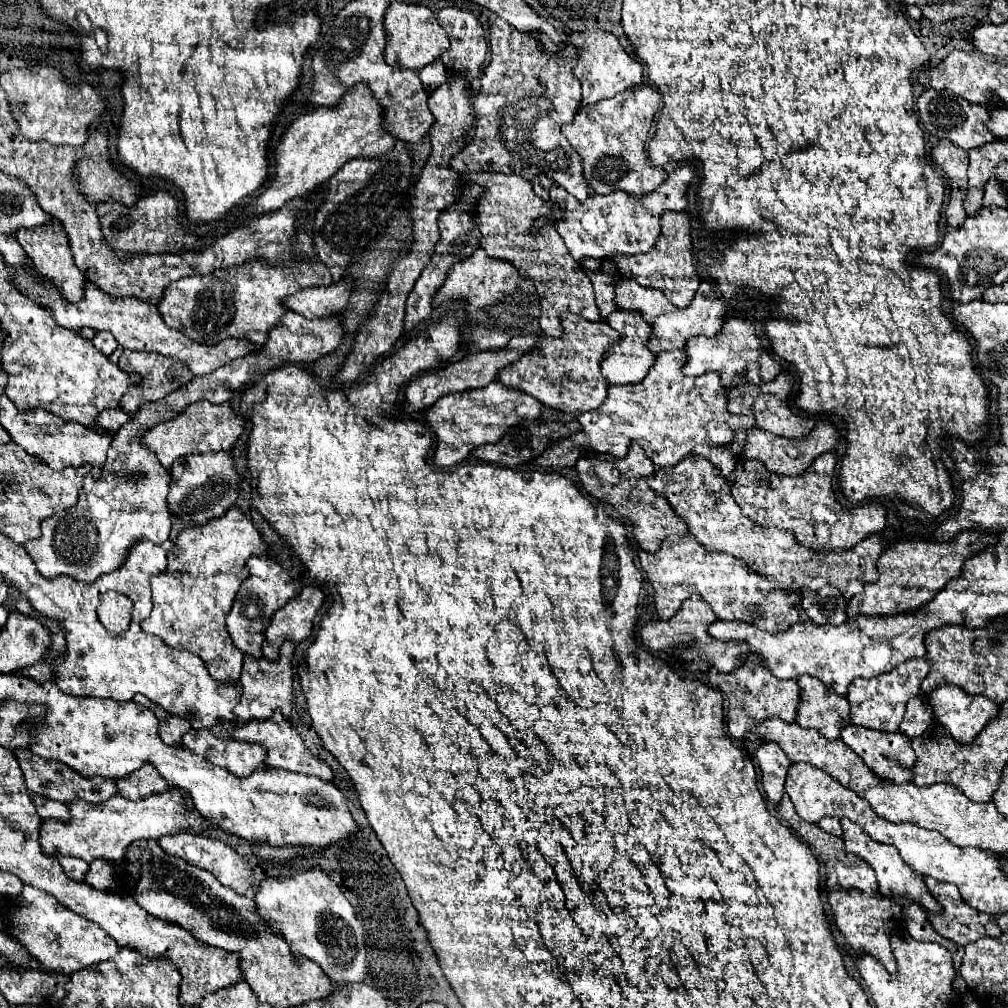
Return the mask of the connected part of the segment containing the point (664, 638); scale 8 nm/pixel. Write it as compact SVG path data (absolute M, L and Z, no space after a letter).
M692 596L686 602L682 602L678 612L668 622L662 622L662 620L650 622L640 630L640 636L642 636L642 642L652 650L662 650L668 654L682 656L684 662L702 660L702 662L708 662L718 672L728 674L742 666L742 652L746 652L746 644L730 644L730 640L726 640L726 642L714 640L714 636L708 634L708 626L714 620L716 620L716 616L714 616L712 608L700 596Z

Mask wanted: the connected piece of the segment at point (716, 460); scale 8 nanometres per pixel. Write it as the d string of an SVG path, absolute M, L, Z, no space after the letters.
M698 446L694 448L692 456L704 456L708 458L720 472L722 476L730 476L730 472L734 470L734 464L736 464L736 456L732 456L728 450L724 448L712 448L712 446Z

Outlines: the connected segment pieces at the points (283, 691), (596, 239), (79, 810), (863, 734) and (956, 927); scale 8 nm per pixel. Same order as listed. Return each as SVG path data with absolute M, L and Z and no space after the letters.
M286 642L280 648L280 658L276 662L262 658L254 658L254 656L244 656L244 670L240 676L240 686L242 686L242 696L238 706L234 708L234 722L226 722L222 720L222 724L218 724L218 728L210 728L216 736L226 736L230 738L230 734L240 728L242 724L250 722L250 720L268 720L274 710L280 710L286 718L290 714L292 708L292 700L294 700L294 692L292 692L292 654L294 654L294 642Z
M682 166L670 174L670 178L660 184L650 196L642 196L642 200L634 200L626 192L610 192L606 196L592 194L586 202L574 200L562 188L550 188L550 200L564 204L564 212L554 212L550 218L556 222L558 234L564 238L566 248L574 256L574 260L582 260L584 256L604 258L612 254L642 254L654 248L660 236L660 216L666 210L686 210L688 198L686 192L696 178L696 166Z
M168 790L162 794L152 794L140 802L130 802L122 796L112 796L110 800L102 804L86 804L84 800L74 800L74 804L68 804L70 812L70 824L62 824L60 820L42 820L40 824L40 838L38 842L42 844L42 852L46 856L78 856L80 860L122 860L124 850L128 844L134 840L158 840L160 836L172 834L172 832L182 832L182 830L200 830L206 826L206 820L196 812L196 810L186 810L184 808L184 796L180 790Z
M854 724L846 726L842 730L842 742L848 744L864 762L866 766L872 768L872 772L876 776L882 776L884 780L896 782L896 784L904 784L912 780L912 766L914 766L914 750L910 748L910 742L904 734L896 732L896 734L888 734L888 732L874 732L872 728L858 728Z
M922 876L922 880L940 904L938 912L928 912L928 910L924 910L924 912L926 912L928 920L932 922L932 928L936 928L944 938L948 938L960 946L966 946L970 942L976 942L982 936L1000 936L1000 928L998 928L994 916L986 916L986 912L978 912L976 908L966 904L954 884L944 884L944 882L938 882L938 880L928 878L928 876Z

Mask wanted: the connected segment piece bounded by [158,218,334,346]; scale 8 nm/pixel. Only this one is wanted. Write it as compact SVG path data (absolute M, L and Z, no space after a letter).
M304 218L296 234L296 252L306 256L304 262L294 262L292 266L282 264L276 268L256 258L242 266L222 268L208 276L190 276L172 282L158 304L164 322L180 332L194 332L194 340L202 344L216 344L224 338L242 338L256 346L264 346L270 328L278 324L282 314L288 310L284 306L286 296L304 288L330 286L334 282L330 270L312 252L310 228L310 218Z

